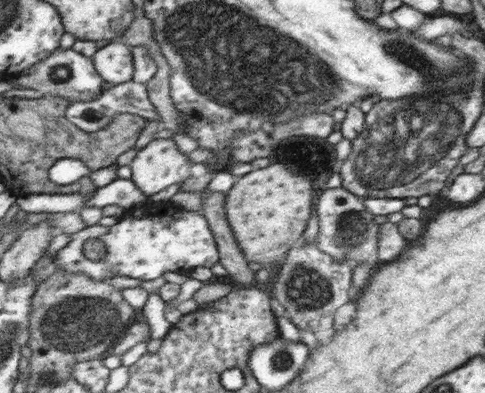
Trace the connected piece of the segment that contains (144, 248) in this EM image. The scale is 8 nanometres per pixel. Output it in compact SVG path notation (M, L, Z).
M179 211L169 215L149 215L141 219L129 216L111 227L88 226L71 235L69 243L56 254L58 270L69 275L85 273L99 281L111 277L132 277L141 281L153 281L167 271L215 267L221 259L219 245L208 218L198 211Z

